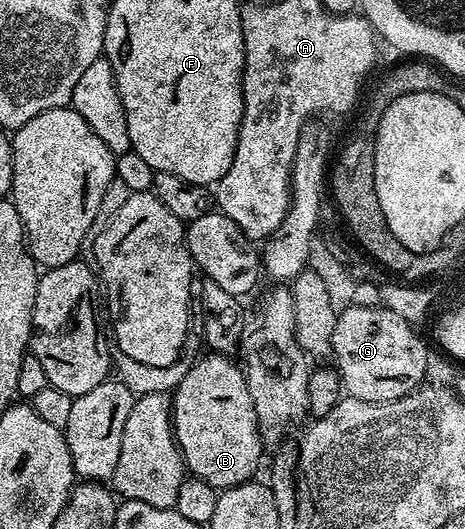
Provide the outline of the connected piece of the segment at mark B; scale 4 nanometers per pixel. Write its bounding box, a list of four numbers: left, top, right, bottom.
[172,352,262,492]

